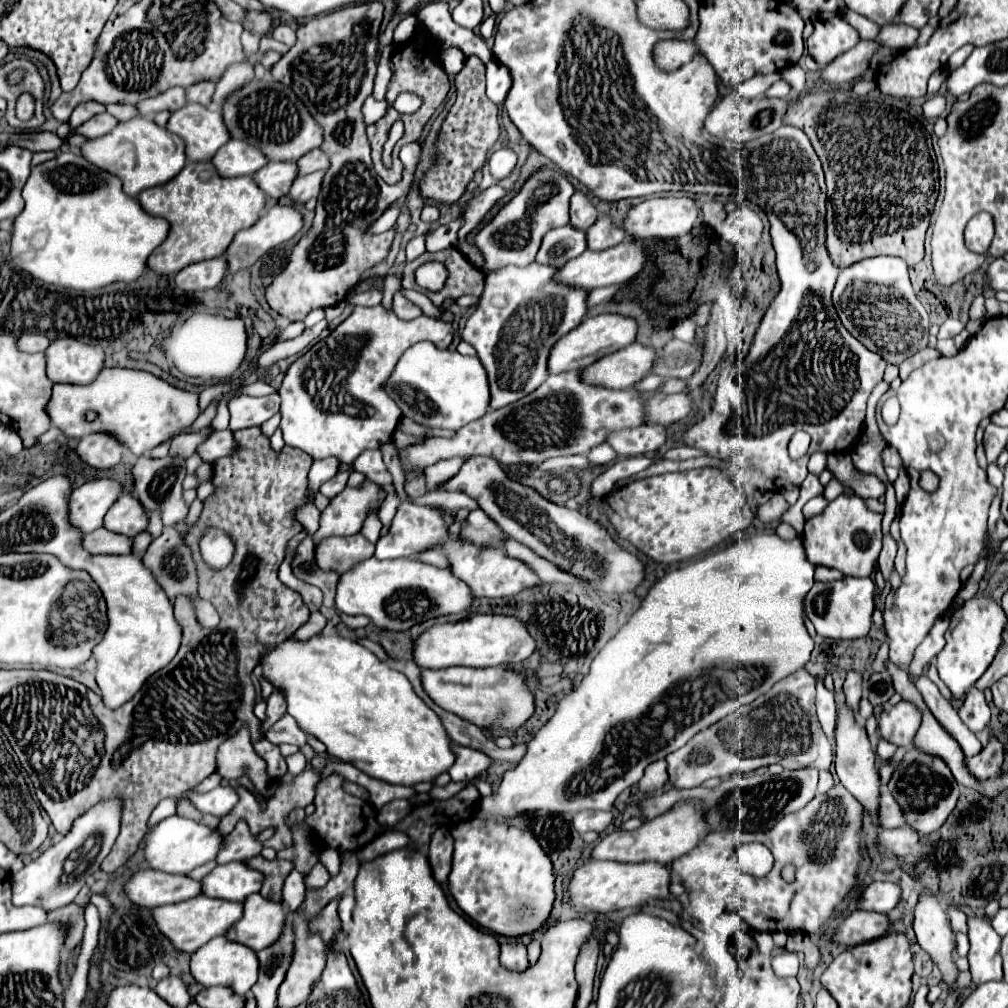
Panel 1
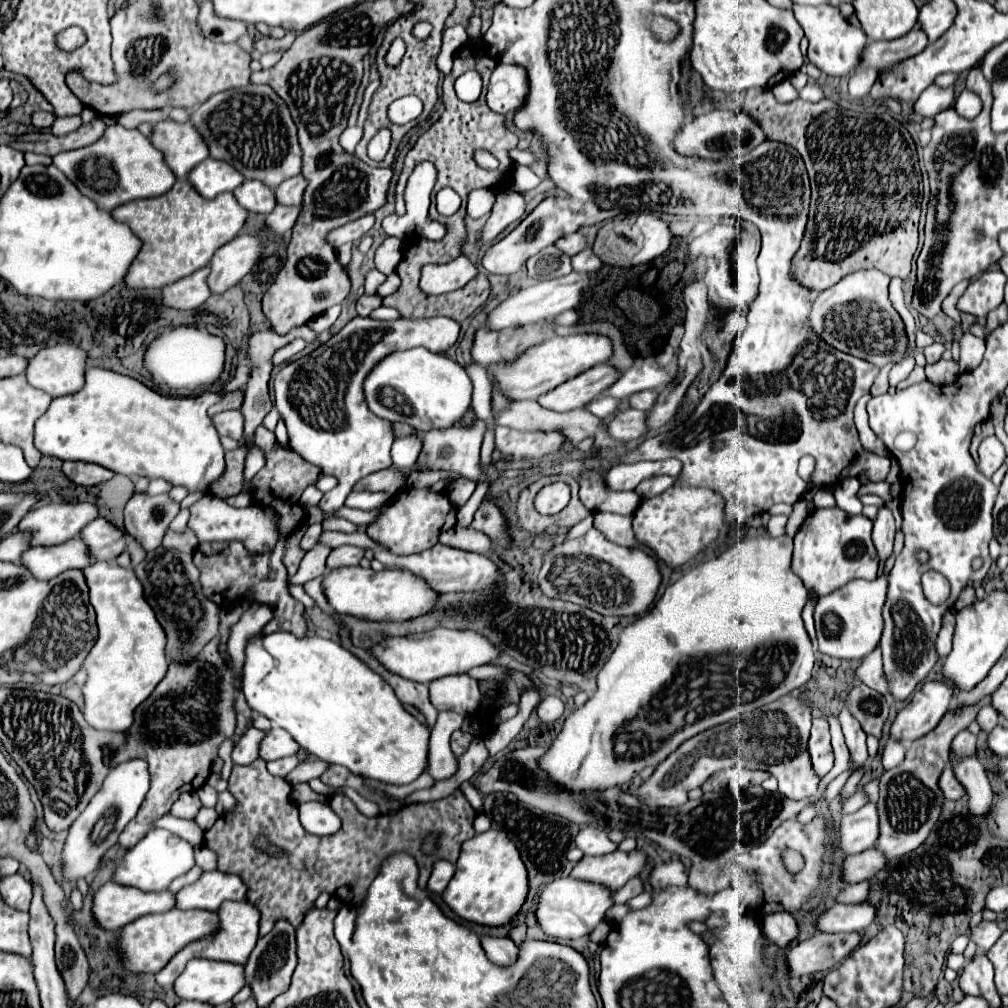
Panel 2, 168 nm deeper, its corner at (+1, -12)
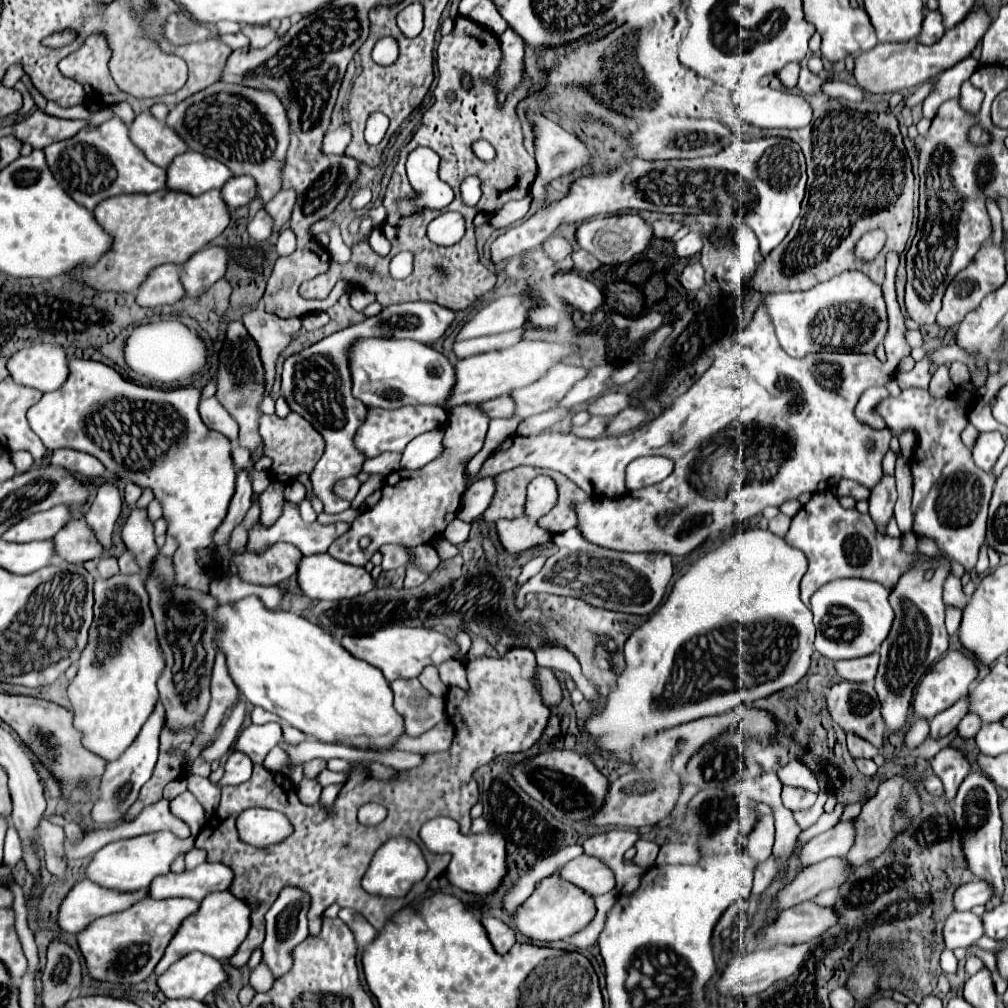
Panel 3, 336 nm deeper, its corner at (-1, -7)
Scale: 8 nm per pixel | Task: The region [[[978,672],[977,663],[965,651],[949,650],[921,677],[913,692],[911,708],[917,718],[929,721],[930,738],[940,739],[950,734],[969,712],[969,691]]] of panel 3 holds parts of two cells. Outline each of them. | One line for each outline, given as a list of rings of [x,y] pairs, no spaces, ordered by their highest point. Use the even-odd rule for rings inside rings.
[[[949,650],[945,656],[942,656],[939,661],[933,664],[933,667],[921,677],[919,685],[915,687],[913,692],[913,702],[911,708],[917,718],[931,721],[937,713],[940,713],[948,707],[952,707],[958,699],[969,695],[973,684],[978,676],[978,666],[975,660],[965,651]]]
[[[969,695],[963,696],[956,703],[952,704],[952,707],[937,713],[935,717],[929,721],[930,732],[929,737],[934,739],[940,739],[945,735],[950,734],[957,723],[963,719],[969,712]]]

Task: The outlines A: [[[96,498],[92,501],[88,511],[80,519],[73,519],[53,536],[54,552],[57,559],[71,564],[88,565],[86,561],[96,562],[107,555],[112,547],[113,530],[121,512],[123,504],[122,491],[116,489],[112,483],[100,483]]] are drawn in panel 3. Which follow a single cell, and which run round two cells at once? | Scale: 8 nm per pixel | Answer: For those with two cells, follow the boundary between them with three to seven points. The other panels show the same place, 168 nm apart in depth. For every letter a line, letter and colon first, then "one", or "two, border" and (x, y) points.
A: two, border (83, 515), (84, 521), (96, 536), (96, 539), (107, 549)

